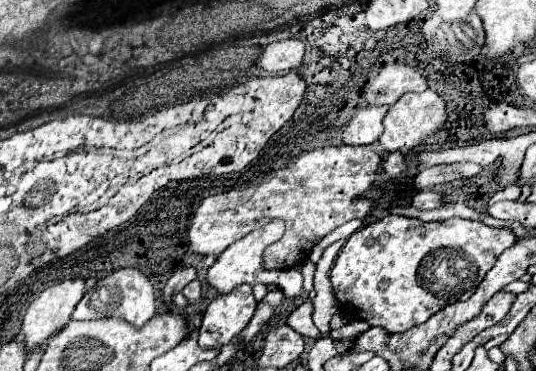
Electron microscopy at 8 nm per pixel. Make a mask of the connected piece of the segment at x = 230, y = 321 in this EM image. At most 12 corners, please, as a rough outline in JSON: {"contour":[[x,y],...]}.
{"contour":[[248,284],[216,296],[198,328],[200,348],[222,348],[254,316]]}

